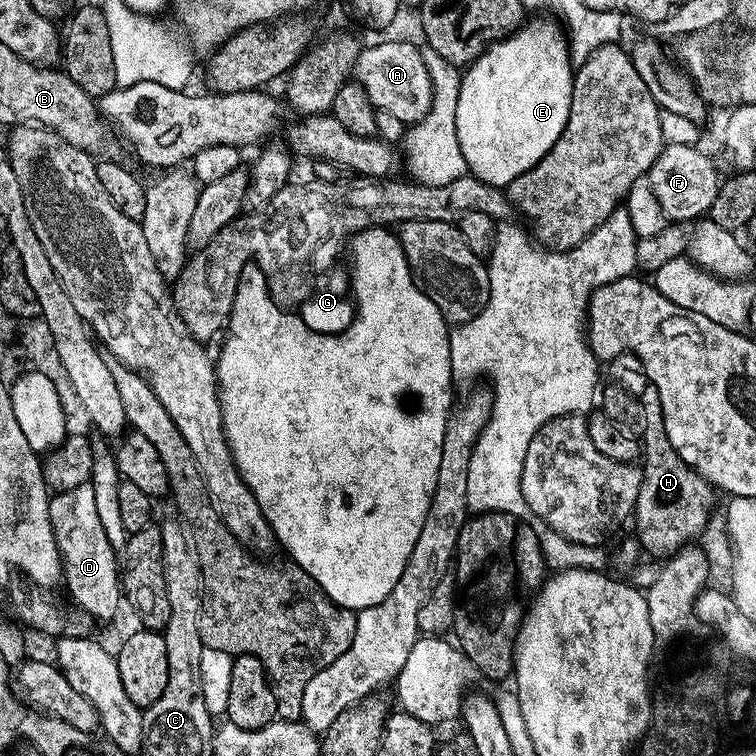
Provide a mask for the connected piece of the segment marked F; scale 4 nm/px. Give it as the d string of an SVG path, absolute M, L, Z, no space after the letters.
M665 143L664 149L648 172L652 194L669 221L692 222L703 217L714 202L714 194L718 194L722 176L716 173L715 162L699 150L696 146Z

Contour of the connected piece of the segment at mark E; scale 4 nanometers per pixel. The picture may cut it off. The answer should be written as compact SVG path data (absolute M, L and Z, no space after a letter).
M555 19L531 20L521 24L520 29L505 40L490 45L473 64L463 69L460 77L456 133L462 158L466 158L471 175L503 190L514 178L526 174L539 160L546 158L562 130L566 130L566 118L570 118L574 65L565 29Z

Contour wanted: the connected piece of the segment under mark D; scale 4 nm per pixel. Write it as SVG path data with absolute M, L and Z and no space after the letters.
M83 484L69 492L56 492L48 505L62 561L63 587L68 587L77 609L90 613L95 621L109 622L114 618L118 600L122 597L122 572L118 567L118 552L106 538L105 527L98 518L91 484Z

